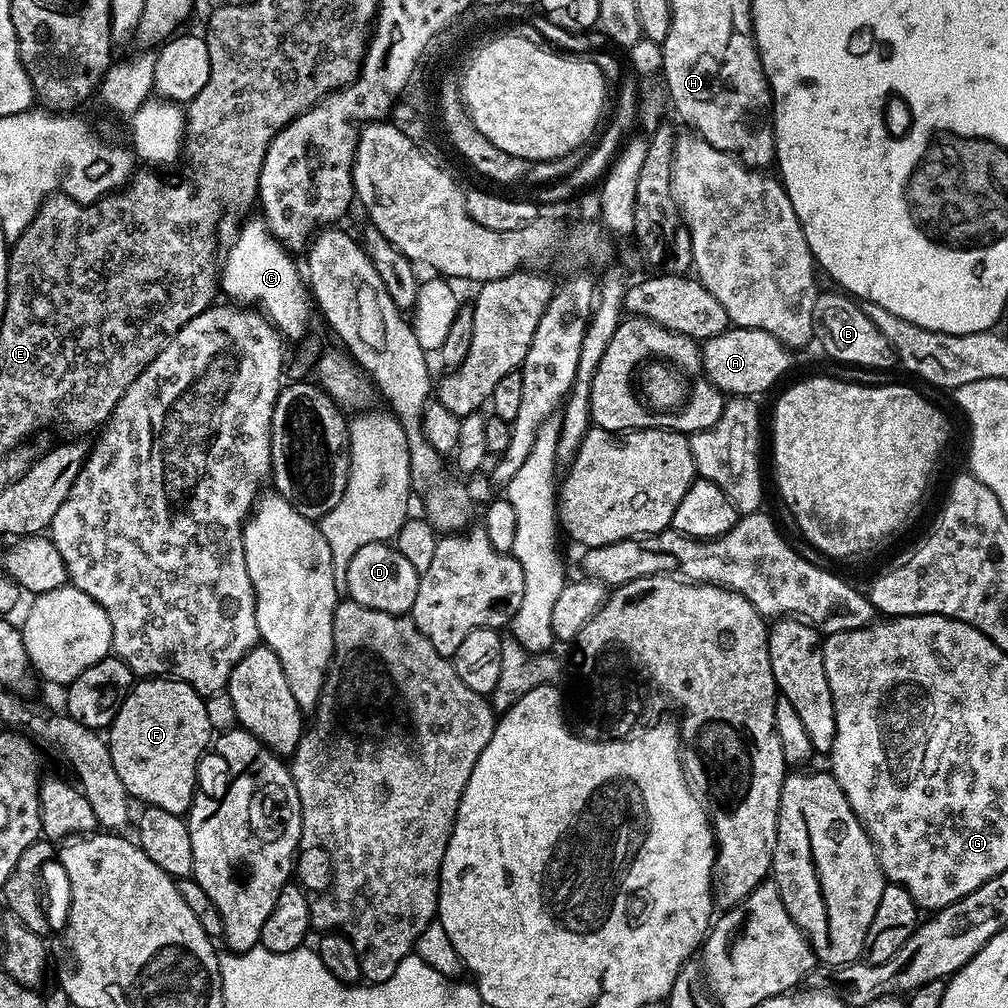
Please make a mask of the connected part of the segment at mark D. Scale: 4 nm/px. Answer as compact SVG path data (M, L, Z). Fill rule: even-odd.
M391 543L362 546L354 558L350 558L350 566L346 574L346 592L351 600L362 606L370 606L374 610L382 610L386 614L402 616L411 613L414 598L418 594L420 573L410 566L407 558Z

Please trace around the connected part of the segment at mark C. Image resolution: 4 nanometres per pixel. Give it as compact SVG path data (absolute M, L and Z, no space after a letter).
M263 219L248 220L241 226L236 241L229 246L228 257L225 260L223 257L218 272L218 288L223 295L225 292L229 296L225 296L229 301L255 306L272 321L281 337L296 342L309 331L310 292L301 269L299 272L288 256L291 256L289 249L269 234Z

